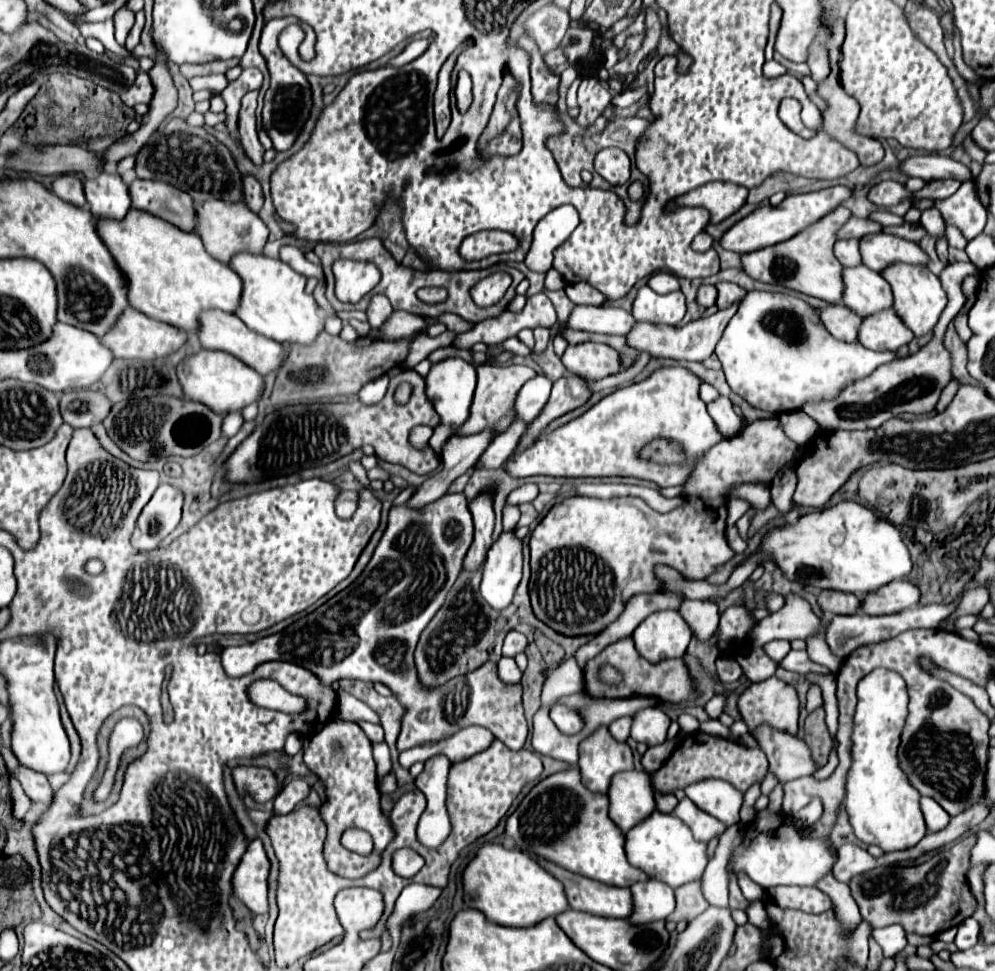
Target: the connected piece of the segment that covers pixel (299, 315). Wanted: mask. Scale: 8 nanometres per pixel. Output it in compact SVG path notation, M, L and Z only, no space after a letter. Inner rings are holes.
M237 253L229 259L229 267L241 277L243 281L243 293L241 293L241 301L239 301L239 307L235 309L235 315L253 331L273 339L273 341L279 341L279 343L303 343L307 345L309 341L313 341L317 337L317 333L323 331L323 321L325 321L325 315L319 311L319 305L315 301L313 295L307 295L305 293L305 279L301 273L293 271L287 263L279 261L279 259L273 259L273 257L267 257L263 253L259 255L251 255L251 253Z

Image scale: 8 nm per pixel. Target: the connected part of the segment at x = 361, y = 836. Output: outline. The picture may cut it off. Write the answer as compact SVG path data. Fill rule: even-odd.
M351 827L347 829L340 839L341 845L349 851L355 851L359 855L369 855L373 851L373 839L367 831Z

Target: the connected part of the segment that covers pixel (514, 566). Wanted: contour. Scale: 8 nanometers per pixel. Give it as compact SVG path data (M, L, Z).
M503 531L487 551L483 563L481 595L493 609L505 609L513 599L521 581L521 563L521 539L515 537L515 531Z

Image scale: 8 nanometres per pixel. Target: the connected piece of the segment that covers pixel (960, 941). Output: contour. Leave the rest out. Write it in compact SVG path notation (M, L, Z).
M969 919L969 921L963 921L959 925L959 933L955 937L955 945L957 949L971 949L975 943L977 943L977 935L979 935L979 923L975 919Z

